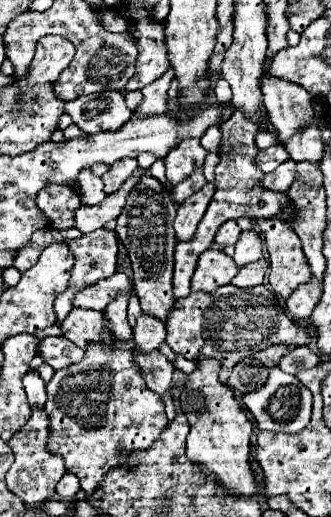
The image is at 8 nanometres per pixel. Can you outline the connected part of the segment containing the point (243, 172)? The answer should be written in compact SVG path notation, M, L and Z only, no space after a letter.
M236 110L232 114L232 118L226 120L220 126L220 130L222 130L222 144L220 144L220 164L216 166L214 198L212 198L212 202L210 202L210 206L208 206L208 210L202 218L202 224L198 224L196 238L192 238L188 242L176 242L176 252L174 252L174 298L190 294L190 278L194 274L198 256L212 246L218 228L226 220L238 220L240 216L260 220L260 218L274 218L278 214L284 216L284 220L288 220L288 222L292 222L292 218L294 218L294 210L292 210L292 204L290 204L286 194L264 190L258 184L258 180L264 176L264 172L260 172L254 164L254 156L258 152L258 148L254 144L254 136L260 132L258 124L246 120L244 114L240 110Z

